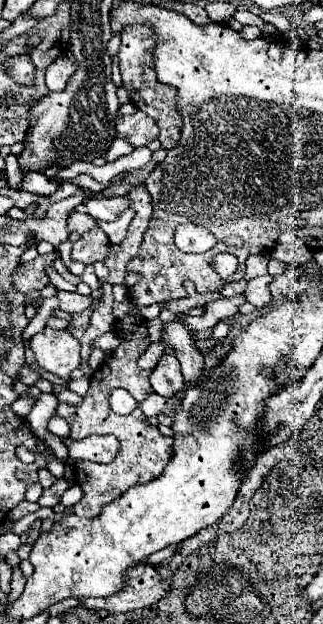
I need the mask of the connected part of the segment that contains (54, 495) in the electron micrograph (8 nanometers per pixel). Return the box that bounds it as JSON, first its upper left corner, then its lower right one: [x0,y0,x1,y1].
[39,478,71,508]

